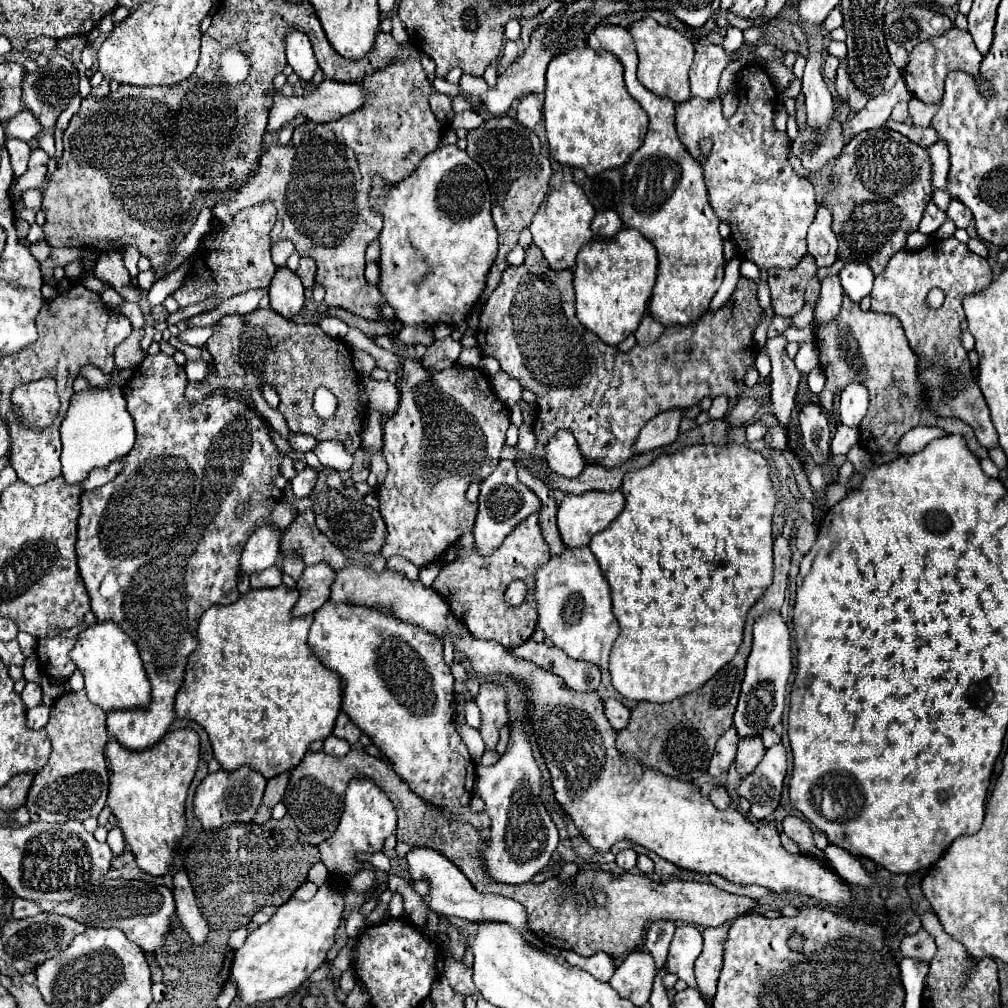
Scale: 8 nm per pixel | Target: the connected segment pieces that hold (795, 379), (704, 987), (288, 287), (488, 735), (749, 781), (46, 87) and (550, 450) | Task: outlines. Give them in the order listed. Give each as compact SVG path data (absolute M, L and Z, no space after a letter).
M782 337L768 339L764 345L772 361L772 407L774 415L782 425L788 425L790 413L794 409L794 395L802 373L796 369L794 361L786 355L786 341Z
M728 925L722 927L712 927L712 929L704 929L704 949L700 953L700 957L696 959L694 965L694 973L696 973L696 983L698 989L704 997L706 1003L710 1003L716 995L716 983L718 983L718 973L722 969L722 945L728 933Z
M280 267L270 281L270 307L280 315L296 315L304 305L304 285L288 267Z
M484 681L480 685L480 693L476 695L476 705L482 713L480 735L486 743L488 751L496 751L496 743L500 739L500 729L508 723L506 711L506 693L494 681Z
M780 745L766 749L764 759L758 767L738 781L734 787L738 797L746 797L750 801L750 813L754 819L762 821L774 813L782 793L782 781L786 777L786 751Z
M54 55L50 57L48 65L44 65L42 69L24 75L22 81L22 101L24 107L28 111L32 111L32 115L40 121L42 129L54 129L58 115L68 107L68 101L78 95L78 81L80 75L74 69L74 63L70 59L66 59L64 55Z
M566 429L556 431L552 441L546 445L546 461L554 473L558 473L560 477L566 477L566 479L578 477L584 471L584 467L588 465L588 461L580 453L580 447L578 447L574 435Z

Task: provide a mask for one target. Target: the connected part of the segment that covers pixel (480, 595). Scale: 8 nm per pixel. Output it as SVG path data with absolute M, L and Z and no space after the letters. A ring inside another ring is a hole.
M538 515L524 519L516 529L504 539L500 549L494 555L482 557L476 547L472 547L466 555L460 555L452 563L446 563L440 569L440 575L434 579L432 587L448 601L456 619L460 619L476 639L496 641L506 649L516 649L530 639L536 627L536 601L534 601L534 569L548 561L550 551L542 539L538 527ZM522 579L528 585L528 595L522 605L506 607L502 595L506 587Z

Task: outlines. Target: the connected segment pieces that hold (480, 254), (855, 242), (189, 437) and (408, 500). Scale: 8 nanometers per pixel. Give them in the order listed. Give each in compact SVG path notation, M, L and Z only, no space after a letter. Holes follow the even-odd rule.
M456 145L438 147L428 157L424 157L420 167L410 177L390 187L388 191L382 191L374 179L370 203L374 203L374 207L378 207L384 217L384 227L378 237L382 247L378 261L378 287L386 303L396 311L398 321L404 325L434 325L440 321L458 325L466 321L482 291L486 289L488 273L498 255L498 233L490 215L490 189L484 169Z
M872 129L852 137L852 141L844 147L844 153L836 159L832 175L830 175L830 191L824 195L824 203L832 211L832 231L838 237L838 257L848 259L856 257L858 261L866 261L876 257L876 261L888 261L892 253L900 251L906 245L906 237L918 229L922 213L926 205L932 201L932 165L928 149L912 143L904 135L892 129ZM862 155L864 169L860 171L858 159Z
M158 353L154 357L146 357L138 369L134 371L132 379L124 385L124 397L128 403L128 411L134 417L134 425L136 425L136 445L132 449L132 453L126 455L126 469L110 483L94 489L94 491L84 491L82 493L82 511L80 511L80 519L78 519L78 541L76 541L76 555L78 555L78 569L80 575L84 579L84 585L88 589L90 595L90 605L92 605L92 613L96 615L96 619L100 623L104 621L116 621L116 625L120 625L120 629L134 639L134 643L138 645L140 657L144 661L144 669L148 673L148 679L152 683L152 703L148 709L132 709L128 713L108 713L106 715L106 727L108 727L108 737L116 739L122 747L126 747L128 751L146 751L150 747L154 747L166 733L170 723L174 721L174 695L182 685L184 679L184 665L188 655L196 649L198 639L196 639L196 627L198 621L202 617L202 613L212 607L214 603L222 603L222 605L230 605L234 603L240 593L238 593L238 567L240 567L240 555L244 549L244 543L248 541L248 537L256 531L258 525L268 524L274 525L269 519L272 505L278 501L280 495L279 489L274 487L274 477L280 475L280 451L274 445L270 431L268 431L268 423L262 419L260 413L256 413L246 401L242 401L240 397L228 397L228 395L214 395L210 399L200 401L198 405L188 405L184 399L184 389L188 385L188 377L184 367L180 367L174 357L168 357L164 353ZM240 505L248 505L248 509L238 515L236 509Z
M406 359L406 363L402 363L400 407L384 425L384 457L388 463L388 475L376 489L380 513L388 527L388 537L382 547L386 559L402 555L414 565L426 567L428 563L442 559L442 553L474 525L478 507L466 501L466 491L470 483L484 481L496 469L508 425L508 407L492 393L490 379L486 373L480 373L480 369L474 371L454 365L444 371L434 371L426 369L416 359Z

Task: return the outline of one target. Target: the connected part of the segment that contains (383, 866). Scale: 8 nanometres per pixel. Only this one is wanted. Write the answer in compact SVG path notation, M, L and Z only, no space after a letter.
M382 851L374 854L363 854L359 857L359 860L362 862L367 862L388 873L390 872L390 861Z

